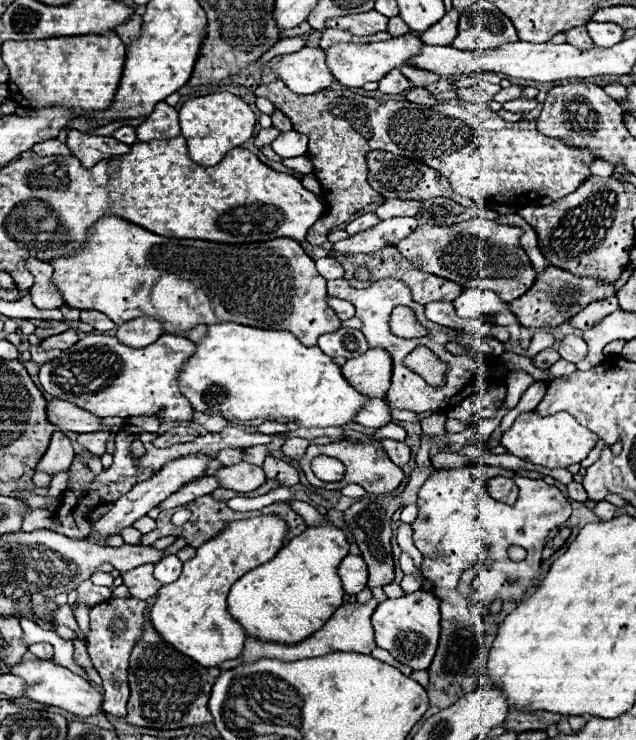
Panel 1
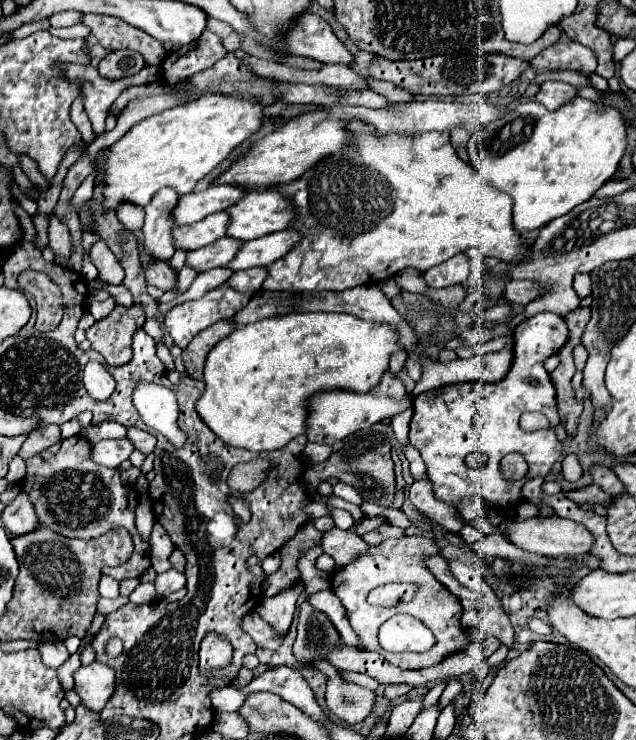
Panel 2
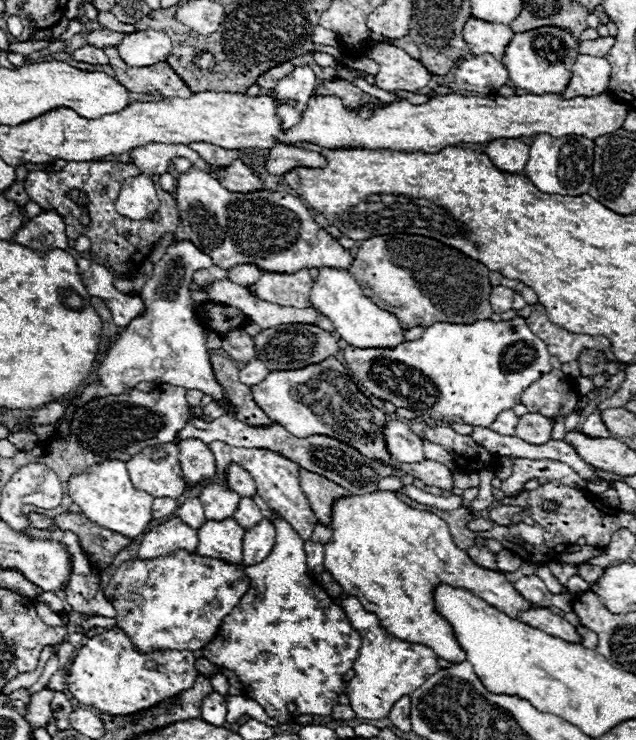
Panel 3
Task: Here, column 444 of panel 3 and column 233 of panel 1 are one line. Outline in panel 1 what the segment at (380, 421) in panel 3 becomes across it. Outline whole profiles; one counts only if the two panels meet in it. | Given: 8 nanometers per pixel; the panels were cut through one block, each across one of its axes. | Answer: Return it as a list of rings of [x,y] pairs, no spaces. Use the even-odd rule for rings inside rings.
[[[247,462],[220,468],[216,472],[216,478],[222,482],[222,488],[230,488],[236,492],[252,492],[266,482],[264,470]]]

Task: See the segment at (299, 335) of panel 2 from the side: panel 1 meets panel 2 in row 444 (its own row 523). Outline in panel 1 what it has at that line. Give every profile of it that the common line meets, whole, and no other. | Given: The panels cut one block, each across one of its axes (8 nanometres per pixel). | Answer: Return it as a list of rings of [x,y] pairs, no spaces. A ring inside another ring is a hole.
[[[256,516],[228,524],[216,538],[202,544],[196,550],[196,556],[184,562],[180,578],[162,586],[156,594],[150,622],[160,638],[206,668],[214,668],[226,660],[236,660],[244,648],[246,634],[226,610],[228,590],[246,572],[270,562],[282,548],[284,536],[284,520],[278,516]]]

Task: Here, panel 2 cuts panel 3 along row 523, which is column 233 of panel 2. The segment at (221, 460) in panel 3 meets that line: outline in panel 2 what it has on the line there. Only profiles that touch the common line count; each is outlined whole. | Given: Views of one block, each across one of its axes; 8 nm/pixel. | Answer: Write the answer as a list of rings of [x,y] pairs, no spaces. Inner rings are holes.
[[[224,282],[222,286],[206,292],[202,298],[190,300],[190,302],[182,302],[180,306],[174,306],[170,312],[166,312],[166,316],[164,316],[164,330],[174,338],[174,344],[184,350],[198,332],[202,332],[204,328],[208,328],[210,324],[214,324],[218,320],[234,318],[236,312],[242,310],[248,304],[248,300],[250,300],[250,294],[238,292],[230,284]]]

